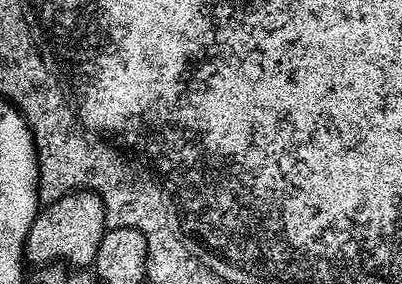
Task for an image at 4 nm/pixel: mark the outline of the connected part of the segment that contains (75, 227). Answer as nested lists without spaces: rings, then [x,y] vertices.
[[[90,189],[66,193],[61,199],[44,204],[36,213],[35,222],[33,227],[29,227],[29,235],[23,248],[26,264],[31,267],[51,267],[56,263],[67,267],[90,266],[108,228],[107,212],[99,196]]]

